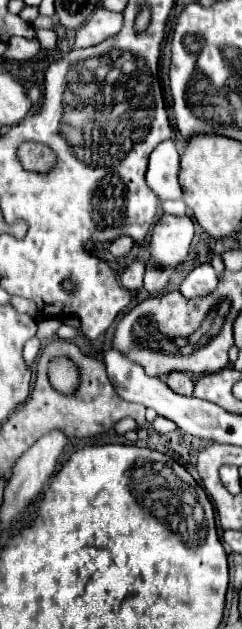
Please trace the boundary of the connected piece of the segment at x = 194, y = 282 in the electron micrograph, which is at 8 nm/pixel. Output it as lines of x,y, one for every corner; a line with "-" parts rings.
210,262
196,266
180,286
184,298
202,298
216,290
216,272

